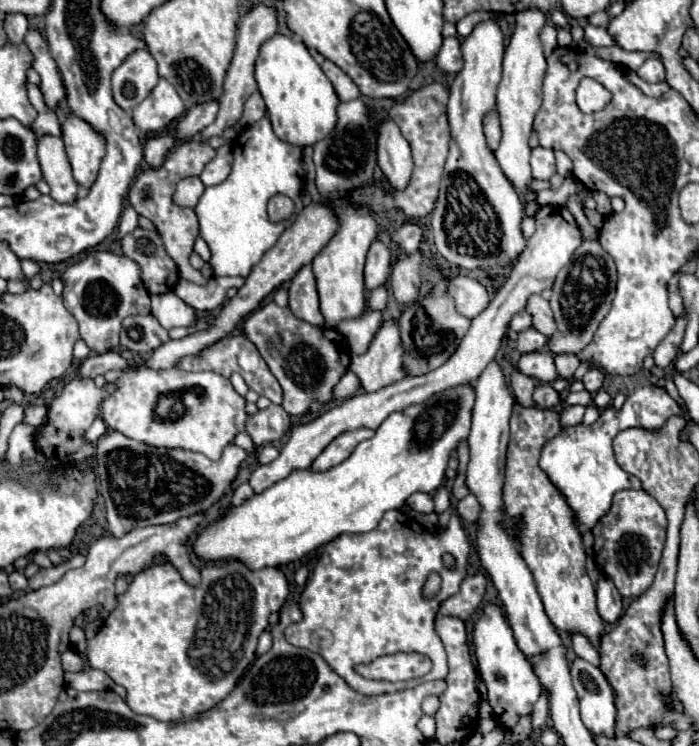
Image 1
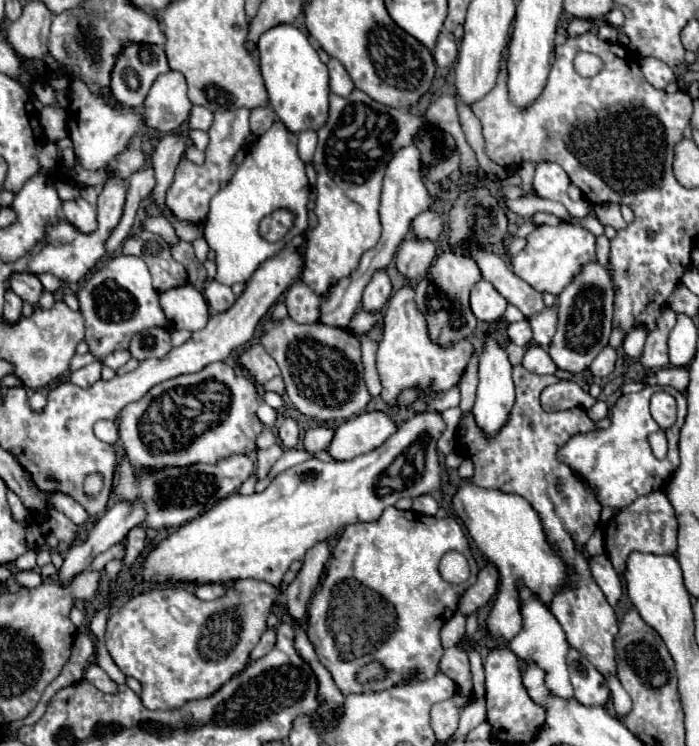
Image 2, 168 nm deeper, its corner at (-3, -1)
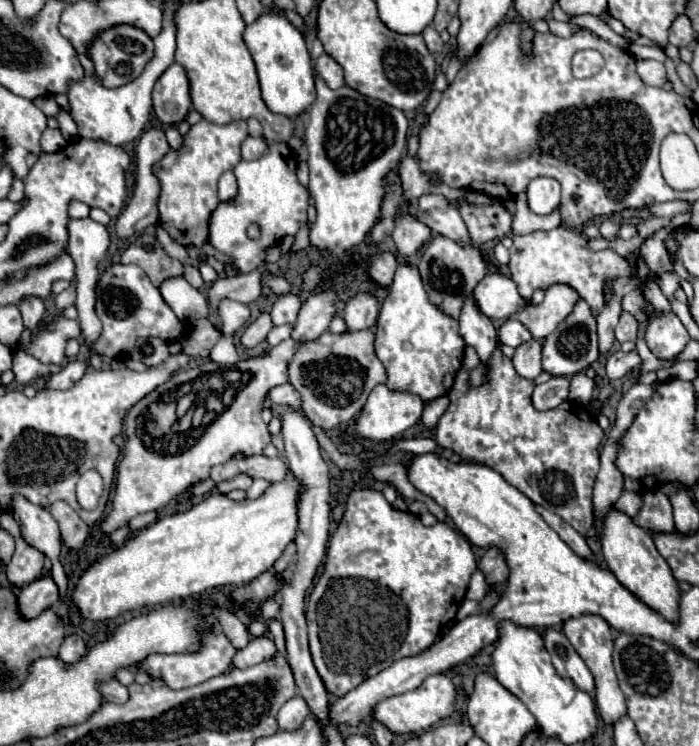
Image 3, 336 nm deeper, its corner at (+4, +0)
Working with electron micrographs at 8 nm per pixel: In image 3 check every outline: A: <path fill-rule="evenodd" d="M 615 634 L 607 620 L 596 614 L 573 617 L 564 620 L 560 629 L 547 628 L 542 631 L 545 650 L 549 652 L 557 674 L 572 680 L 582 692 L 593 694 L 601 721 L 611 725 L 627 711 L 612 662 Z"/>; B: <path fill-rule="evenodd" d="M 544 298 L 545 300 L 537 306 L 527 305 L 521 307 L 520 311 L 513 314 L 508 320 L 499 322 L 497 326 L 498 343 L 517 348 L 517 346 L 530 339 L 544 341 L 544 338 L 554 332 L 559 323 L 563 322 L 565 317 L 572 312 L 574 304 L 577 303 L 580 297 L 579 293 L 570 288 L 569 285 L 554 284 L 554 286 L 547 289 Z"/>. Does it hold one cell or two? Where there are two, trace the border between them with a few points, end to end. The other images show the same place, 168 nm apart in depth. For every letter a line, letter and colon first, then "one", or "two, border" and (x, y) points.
A: two, border (559, 629), (564, 633), (592, 675), (595, 687), (594, 694)
B: two, border (512, 318), (517, 319), (530, 333), (532, 338)

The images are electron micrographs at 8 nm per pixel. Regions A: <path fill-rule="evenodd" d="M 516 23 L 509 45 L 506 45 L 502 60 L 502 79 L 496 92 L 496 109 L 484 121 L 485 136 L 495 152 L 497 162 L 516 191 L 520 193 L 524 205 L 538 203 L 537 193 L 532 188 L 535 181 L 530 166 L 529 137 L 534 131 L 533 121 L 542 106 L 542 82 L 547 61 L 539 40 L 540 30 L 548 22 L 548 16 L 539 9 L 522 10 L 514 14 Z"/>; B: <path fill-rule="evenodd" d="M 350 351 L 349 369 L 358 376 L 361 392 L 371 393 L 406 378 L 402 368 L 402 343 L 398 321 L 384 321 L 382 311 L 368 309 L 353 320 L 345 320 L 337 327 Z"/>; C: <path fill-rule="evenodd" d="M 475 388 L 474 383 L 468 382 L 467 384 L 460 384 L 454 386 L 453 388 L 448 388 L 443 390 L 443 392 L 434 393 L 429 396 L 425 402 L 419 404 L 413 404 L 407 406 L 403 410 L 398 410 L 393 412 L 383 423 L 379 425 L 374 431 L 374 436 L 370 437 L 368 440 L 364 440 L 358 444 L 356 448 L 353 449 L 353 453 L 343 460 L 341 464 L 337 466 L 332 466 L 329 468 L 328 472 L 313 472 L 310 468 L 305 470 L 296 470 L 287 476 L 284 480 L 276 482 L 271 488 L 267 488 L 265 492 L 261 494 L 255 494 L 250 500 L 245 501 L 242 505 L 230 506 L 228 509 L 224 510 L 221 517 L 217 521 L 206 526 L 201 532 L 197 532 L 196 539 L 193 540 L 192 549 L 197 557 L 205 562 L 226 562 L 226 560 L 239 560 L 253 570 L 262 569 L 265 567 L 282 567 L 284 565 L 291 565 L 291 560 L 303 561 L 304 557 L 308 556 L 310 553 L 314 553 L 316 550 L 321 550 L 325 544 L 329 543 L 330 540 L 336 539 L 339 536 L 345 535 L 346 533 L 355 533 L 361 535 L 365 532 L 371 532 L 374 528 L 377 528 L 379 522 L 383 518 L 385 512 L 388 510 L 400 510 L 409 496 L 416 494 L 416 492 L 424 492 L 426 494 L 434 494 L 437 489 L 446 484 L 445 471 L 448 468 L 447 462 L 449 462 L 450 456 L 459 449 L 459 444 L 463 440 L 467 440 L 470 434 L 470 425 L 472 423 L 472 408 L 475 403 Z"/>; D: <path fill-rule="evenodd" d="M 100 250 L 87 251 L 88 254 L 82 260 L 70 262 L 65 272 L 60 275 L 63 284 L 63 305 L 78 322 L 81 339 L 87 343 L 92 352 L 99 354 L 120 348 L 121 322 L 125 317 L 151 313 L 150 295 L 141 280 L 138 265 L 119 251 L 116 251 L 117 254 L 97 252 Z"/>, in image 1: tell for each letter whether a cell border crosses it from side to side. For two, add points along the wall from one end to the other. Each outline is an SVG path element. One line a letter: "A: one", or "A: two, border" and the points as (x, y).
A: two, border (495, 109), (499, 121), (500, 137), (496, 148), (493, 150)
B: two, border (383, 320), (368, 347), (362, 353), (350, 355)
C: one
D: one

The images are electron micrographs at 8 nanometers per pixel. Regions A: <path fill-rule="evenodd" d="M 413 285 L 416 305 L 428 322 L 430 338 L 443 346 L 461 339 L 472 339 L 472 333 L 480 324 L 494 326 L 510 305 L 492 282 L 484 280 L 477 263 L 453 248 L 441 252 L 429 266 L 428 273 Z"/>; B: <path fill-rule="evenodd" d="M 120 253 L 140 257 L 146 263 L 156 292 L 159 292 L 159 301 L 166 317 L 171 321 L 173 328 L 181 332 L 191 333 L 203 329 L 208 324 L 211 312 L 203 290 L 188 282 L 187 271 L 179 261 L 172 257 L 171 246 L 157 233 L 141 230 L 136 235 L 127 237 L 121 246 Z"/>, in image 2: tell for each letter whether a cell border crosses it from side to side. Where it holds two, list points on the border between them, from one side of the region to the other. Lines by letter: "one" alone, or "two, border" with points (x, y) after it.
A: two, border (482, 277), (471, 289), (468, 297), (471, 312), (480, 323)
B: two, border (187, 282), (178, 286), (172, 286), (159, 293)

